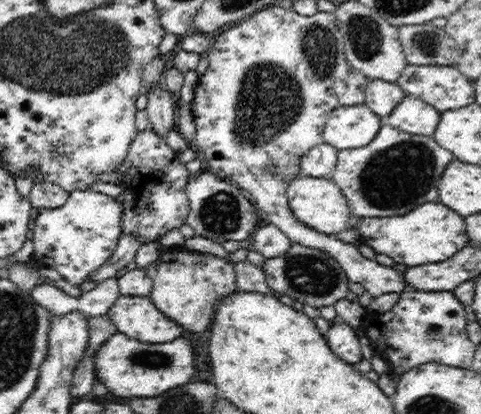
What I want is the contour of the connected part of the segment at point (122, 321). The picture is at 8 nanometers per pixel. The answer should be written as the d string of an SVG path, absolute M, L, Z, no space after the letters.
M120 296L107 314L118 332L141 342L161 344L174 341L185 332L153 304L150 296Z

